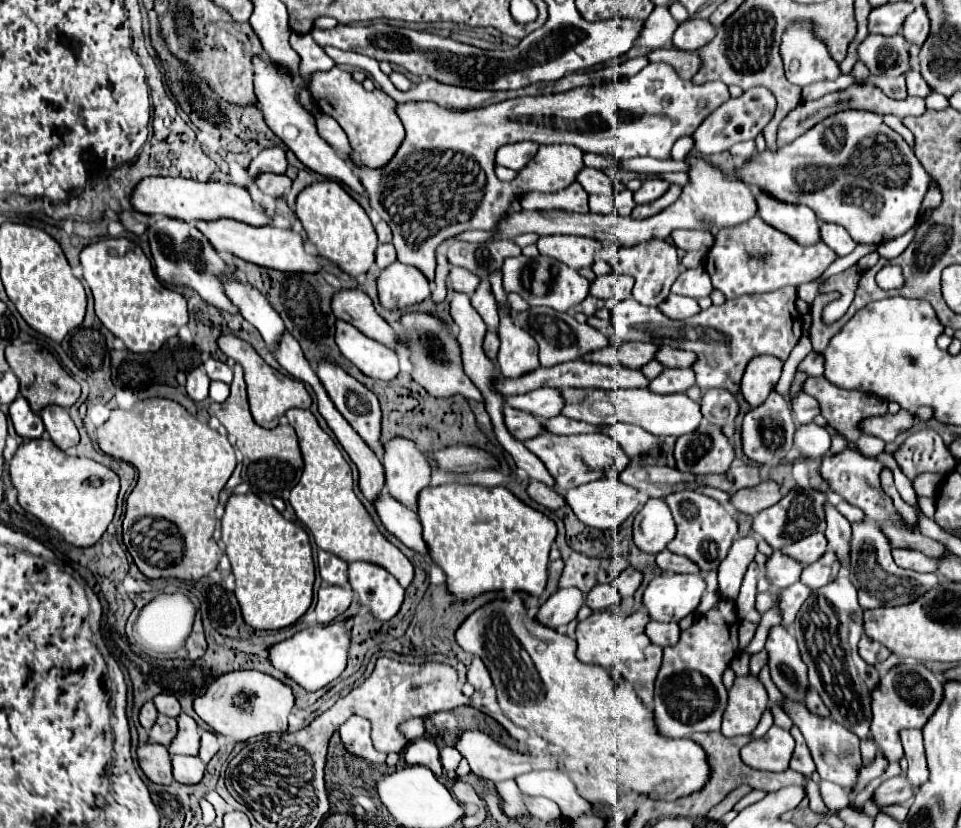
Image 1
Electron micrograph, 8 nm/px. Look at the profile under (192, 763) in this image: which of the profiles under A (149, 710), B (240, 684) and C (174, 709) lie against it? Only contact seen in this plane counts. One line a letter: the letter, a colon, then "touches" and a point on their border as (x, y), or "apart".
A: apart
B: apart
C: apart

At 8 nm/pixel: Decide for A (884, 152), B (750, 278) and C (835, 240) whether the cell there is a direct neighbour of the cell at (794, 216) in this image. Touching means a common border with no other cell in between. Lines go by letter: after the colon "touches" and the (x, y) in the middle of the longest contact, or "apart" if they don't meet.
A: touches (790, 202)
B: touches (784, 231)
C: touches (819, 230)

